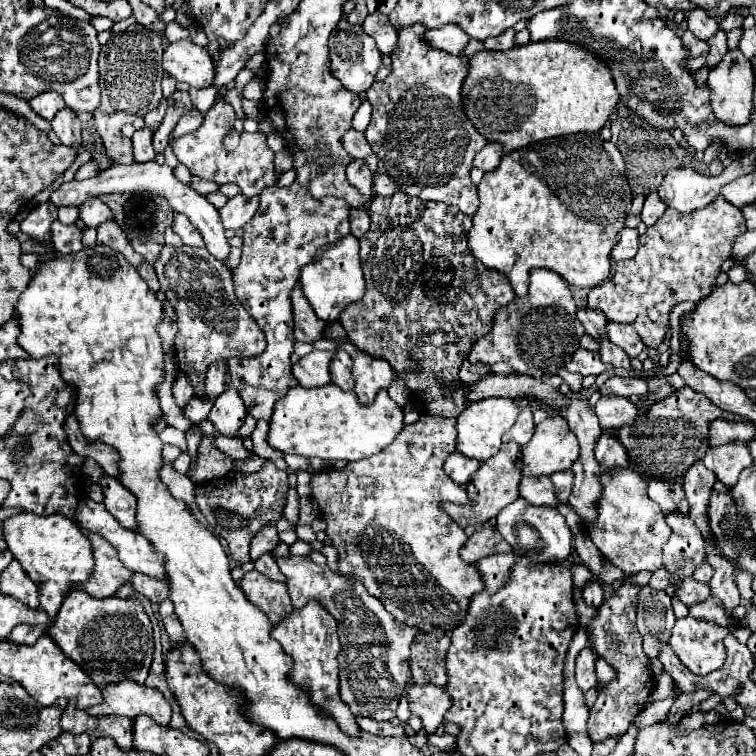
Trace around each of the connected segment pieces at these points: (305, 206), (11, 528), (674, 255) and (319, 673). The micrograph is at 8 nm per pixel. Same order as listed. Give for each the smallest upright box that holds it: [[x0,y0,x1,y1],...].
[[205,183,351,421],[3,513,93,613],[587,195,747,347],[271,601,361,737]]

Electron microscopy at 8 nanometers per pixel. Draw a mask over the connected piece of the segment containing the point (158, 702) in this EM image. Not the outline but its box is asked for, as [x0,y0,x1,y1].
[87,681,171,727]

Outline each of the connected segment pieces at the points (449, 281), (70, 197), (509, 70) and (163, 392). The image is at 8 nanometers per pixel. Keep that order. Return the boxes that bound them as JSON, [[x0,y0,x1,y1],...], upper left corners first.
[[339,193,515,417],[51,161,231,263],[463,41,619,153],[157,365,193,431]]

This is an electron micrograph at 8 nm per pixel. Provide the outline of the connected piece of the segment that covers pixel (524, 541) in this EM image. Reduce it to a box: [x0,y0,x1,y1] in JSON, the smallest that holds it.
[497,497,573,563]

